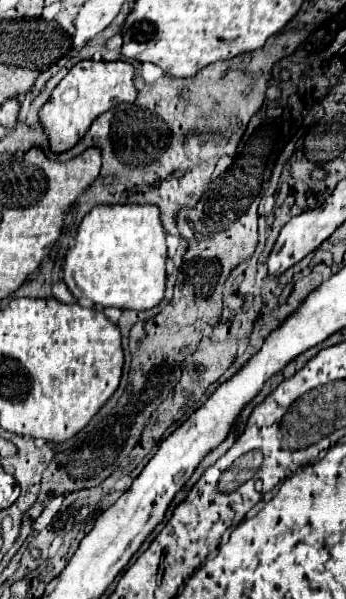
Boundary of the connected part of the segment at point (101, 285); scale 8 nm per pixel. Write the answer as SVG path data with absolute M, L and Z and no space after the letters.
M115 204L115 206L95 206L81 222L75 238L75 246L69 248L63 264L63 280L75 300L89 300L95 306L115 306L121 310L151 310L165 296L167 282L167 244L165 230L159 218L159 208L151 204Z

